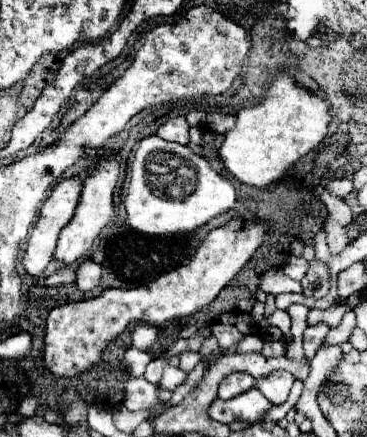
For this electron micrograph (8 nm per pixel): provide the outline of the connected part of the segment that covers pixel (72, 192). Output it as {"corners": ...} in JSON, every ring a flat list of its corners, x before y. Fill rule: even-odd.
{"corners":[[69,177,69,179,63,179,59,181,51,195,45,199,41,211,39,211,39,217,37,217,37,225,35,229,29,233,29,241,27,241,27,251,23,255,23,267,25,267,25,273,33,275,33,277,39,277,47,265,51,263,53,259,53,251,55,251,55,245,57,245,57,237,59,237,59,231,71,221,73,213,75,213,75,205,79,201,79,189,81,187,81,179,79,177]]}

